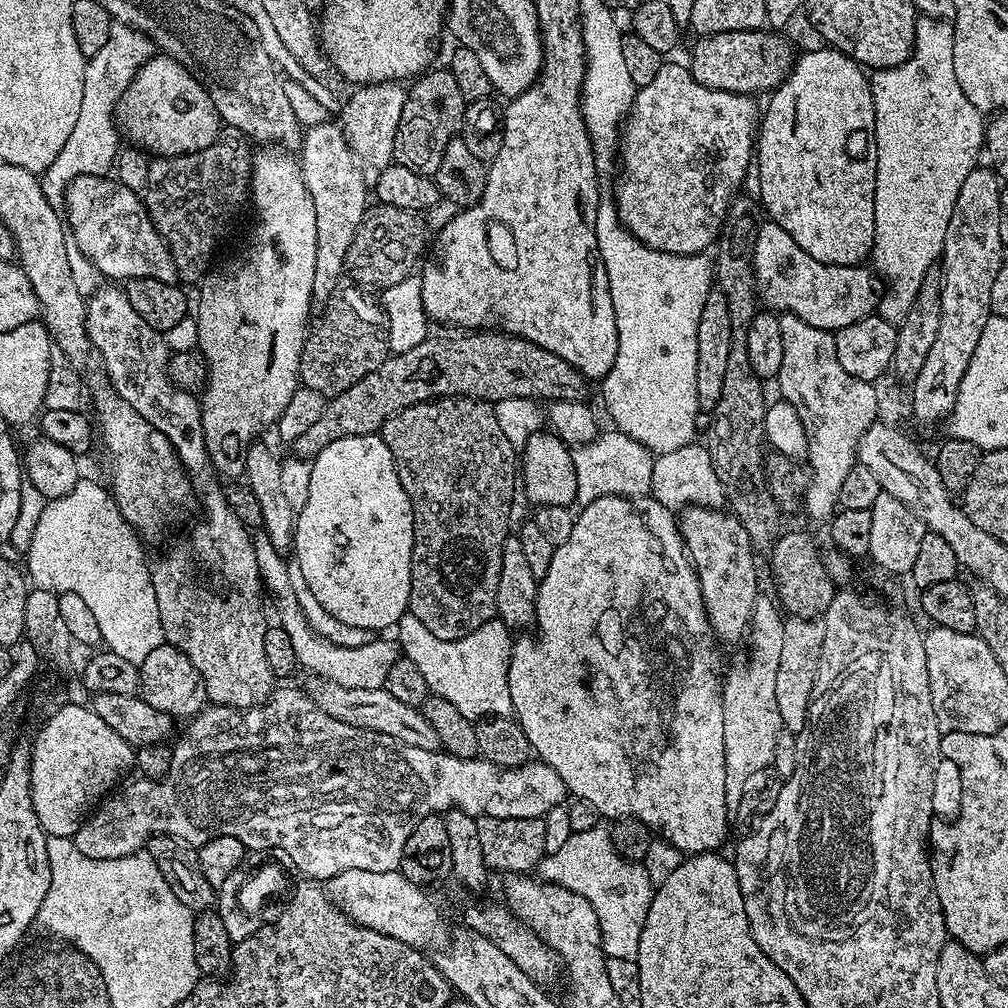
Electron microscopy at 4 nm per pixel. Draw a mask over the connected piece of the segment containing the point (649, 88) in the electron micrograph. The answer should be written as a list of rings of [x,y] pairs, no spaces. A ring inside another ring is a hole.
[[[666,62],[658,70],[658,75],[646,86],[642,86],[638,89],[636,93],[636,100],[632,104],[632,110],[630,115],[625,119],[622,125],[622,147],[619,149],[618,156],[622,161],[624,160],[624,177],[620,180],[620,185],[616,188],[616,193],[614,193],[614,199],[616,201],[616,209],[620,215],[620,220],[624,224],[624,227],[628,229],[630,234],[634,234],[634,238],[638,238],[645,244],[647,248],[653,248],[654,250],[662,250],[663,252],[669,252],[670,254],[678,254],[679,256],[698,256],[707,253],[709,249],[715,245],[716,241],[720,238],[720,230],[724,226],[724,219],[728,213],[728,207],[732,201],[733,196],[737,195],[741,191],[740,183],[748,176],[748,167],[751,169],[754,164],[754,149],[756,146],[756,141],[758,139],[758,129],[760,126],[760,121],[762,119],[762,108],[761,105],[756,105],[757,101],[751,96],[740,96],[737,92],[714,92],[711,88],[702,86],[698,81],[693,78],[691,71],[687,67],[684,68],[680,64],[672,64],[672,62]]]

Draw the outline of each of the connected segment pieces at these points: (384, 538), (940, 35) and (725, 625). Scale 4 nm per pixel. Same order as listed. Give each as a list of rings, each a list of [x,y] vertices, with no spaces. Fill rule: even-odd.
[[[383,435],[351,436],[338,442],[330,442],[326,450],[322,450],[312,460],[310,470],[310,494],[306,497],[306,506],[302,506],[295,523],[294,558],[302,566],[302,575],[310,586],[310,591],[318,598],[323,609],[332,614],[346,626],[358,626],[375,633],[379,628],[390,629],[396,626],[402,616],[408,612],[410,598],[410,574],[412,573],[412,547],[414,546],[414,514],[410,506],[410,498],[398,478],[398,470],[394,458],[390,454],[390,446],[386,446]]]
[[[920,16],[916,22],[912,56],[893,68],[873,71],[870,83],[878,154],[874,186],[874,246],[870,264],[886,285],[886,294],[878,300],[878,315],[898,326],[906,318],[910,306],[914,306],[914,298],[920,293],[920,283],[943,257],[946,226],[950,226],[950,214],[954,214],[958,190],[962,190],[966,174],[981,163],[986,148],[986,120],[974,102],[962,94],[962,86],[958,86],[958,74],[954,74],[954,30],[947,20]]]
[[[685,508],[679,513],[678,523],[680,537],[684,540],[688,560],[700,583],[704,609],[717,641],[736,644],[740,640],[741,643],[748,631],[758,595],[757,557],[750,542],[750,534],[746,534],[746,526],[742,526],[742,522],[731,511],[718,508]]]

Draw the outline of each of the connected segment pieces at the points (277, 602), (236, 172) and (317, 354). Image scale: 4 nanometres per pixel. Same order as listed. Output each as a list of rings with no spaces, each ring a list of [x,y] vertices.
[[[263,530],[257,531],[252,536],[254,554],[260,561],[260,579],[263,587],[272,595],[278,626],[286,630],[286,634],[293,643],[296,663],[299,667],[312,672],[311,675],[328,681],[331,684],[346,686],[348,689],[378,689],[383,687],[386,673],[394,662],[401,657],[401,647],[397,641],[380,640],[374,638],[370,643],[358,647],[342,647],[326,640],[306,620],[304,612],[295,597],[295,593],[289,583],[288,562],[282,552],[270,542],[268,535]]]
[[[228,135],[232,136],[217,136],[213,144],[197,152],[181,156],[156,156],[148,161],[149,181],[142,193],[144,207],[148,209],[148,216],[154,222],[158,234],[167,242],[177,277],[181,281],[194,284],[204,278],[209,271],[208,264],[218,246],[218,240],[227,234],[232,219],[240,212],[240,207],[247,205],[250,200],[253,145],[243,135]]]
[[[337,287],[332,296],[323,305],[324,313],[320,321],[311,325],[304,337],[304,349],[300,359],[300,382],[303,387],[318,390],[326,398],[342,394],[342,390],[350,390],[354,382],[359,382],[370,374],[370,370],[378,370],[382,362],[390,355],[388,347],[388,320],[384,317],[384,309],[379,303],[367,300],[359,287]]]

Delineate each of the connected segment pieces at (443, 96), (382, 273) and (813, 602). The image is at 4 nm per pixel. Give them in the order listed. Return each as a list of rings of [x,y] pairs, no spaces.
[[[447,67],[435,68],[415,77],[407,89],[406,106],[402,106],[402,118],[398,118],[398,134],[394,138],[392,155],[395,163],[431,177],[435,177],[442,163],[446,146],[457,139],[463,129],[466,107],[462,90],[458,90],[458,82],[451,70]]]
[[[377,203],[369,207],[354,234],[354,242],[350,242],[350,250],[346,250],[344,266],[347,275],[352,275],[357,280],[353,280],[357,285],[377,290],[394,286],[413,275],[415,268],[412,267],[415,266],[416,259],[418,264],[425,255],[424,224],[420,220],[423,219],[417,213],[402,210],[398,206]]]
[[[800,530],[787,532],[777,537],[768,554],[774,574],[777,601],[789,615],[817,619],[833,601],[836,585],[826,572],[824,559],[813,538]]]

